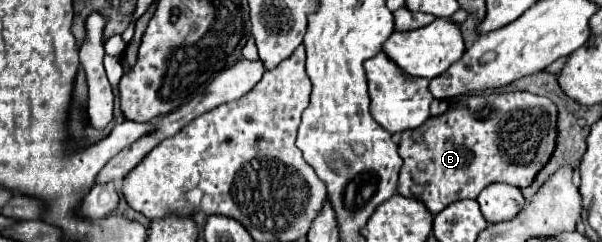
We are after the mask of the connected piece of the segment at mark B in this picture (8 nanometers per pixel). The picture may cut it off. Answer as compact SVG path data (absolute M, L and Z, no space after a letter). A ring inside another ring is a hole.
M526 91L518 93L492 93L492 95L466 95L448 113L428 119L422 127L422 139L414 141L408 131L402 133L398 153L404 157L400 169L398 193L404 197L414 197L426 205L426 209L436 215L444 207L460 199L476 199L480 191L490 183L508 183L516 187L528 187L534 183L540 169L550 161L556 149L558 137L558 109L546 99Z

